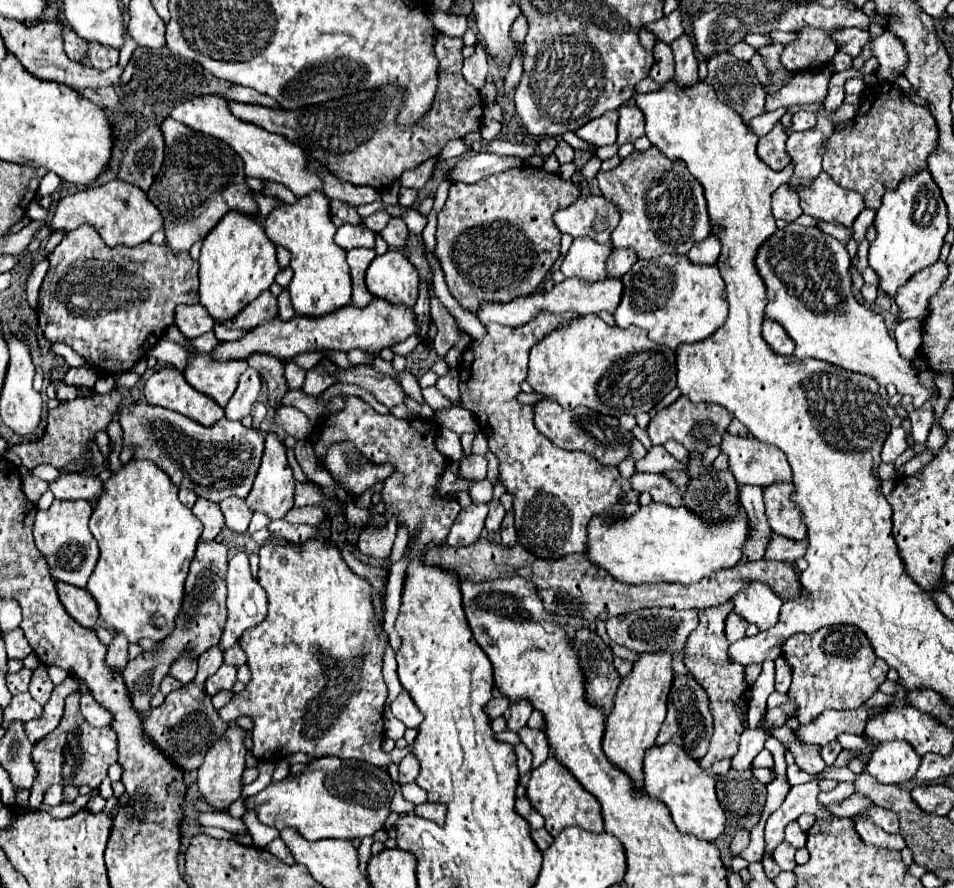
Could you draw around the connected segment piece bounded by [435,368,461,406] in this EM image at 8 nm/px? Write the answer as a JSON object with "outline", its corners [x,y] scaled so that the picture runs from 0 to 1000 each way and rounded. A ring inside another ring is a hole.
{"outline":[[[471,414],[471,421],[464,423],[464,426],[460,426],[456,435],[464,441],[464,446],[473,455],[479,455],[479,457],[483,455],[483,448],[481,448],[481,421],[479,421],[477,414]]]}

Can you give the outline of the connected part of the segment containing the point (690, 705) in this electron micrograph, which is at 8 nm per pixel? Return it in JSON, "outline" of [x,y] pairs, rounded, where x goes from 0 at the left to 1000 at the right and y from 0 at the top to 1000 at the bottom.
{"outline":[[[708,761],[699,788],[699,809],[691,822],[689,838],[705,836],[714,840],[720,849],[724,849],[729,856],[733,856],[741,847],[745,827],[747,827],[747,809],[743,802],[743,786],[739,784],[737,775],[724,761]]]}

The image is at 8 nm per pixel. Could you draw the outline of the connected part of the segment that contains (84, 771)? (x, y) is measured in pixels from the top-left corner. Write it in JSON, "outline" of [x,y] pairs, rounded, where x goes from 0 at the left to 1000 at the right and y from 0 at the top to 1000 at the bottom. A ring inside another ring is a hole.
{"outline":[[[79,777],[70,784],[68,804],[60,822],[43,831],[43,836],[35,838],[35,863],[39,863],[39,881],[35,881],[30,908],[43,908],[45,894],[53,883],[91,883],[95,887],[104,887],[112,876],[112,865],[123,858],[123,827],[114,820],[100,820],[85,809],[83,797],[85,779]]]}

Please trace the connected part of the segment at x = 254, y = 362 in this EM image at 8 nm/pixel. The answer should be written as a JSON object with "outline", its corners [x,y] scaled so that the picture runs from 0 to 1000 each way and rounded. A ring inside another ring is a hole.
{"outline":[[[265,399],[265,403],[259,403],[259,408],[280,428],[282,455],[290,457],[290,450],[301,441],[301,430],[297,426],[297,408],[290,408],[290,403],[282,403],[282,399]]]}

